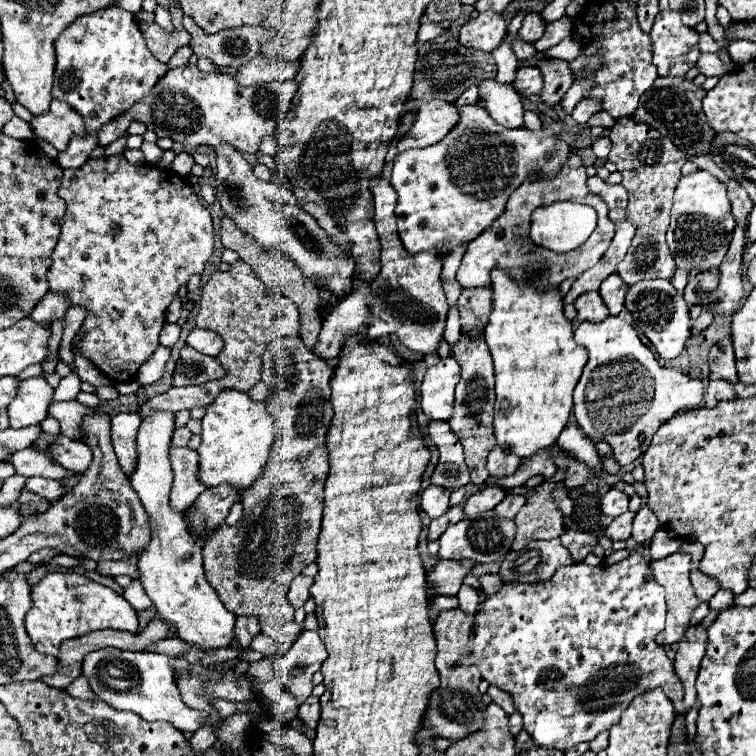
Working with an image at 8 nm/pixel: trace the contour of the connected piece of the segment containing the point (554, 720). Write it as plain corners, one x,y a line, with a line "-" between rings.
633,550
625,560
617,562
613,566
607,566
607,564
589,566
585,562
577,562
577,564
559,568
555,572
555,576
551,580
543,582
543,584
503,584
503,588
497,594
489,596
487,602
483,604
483,608
475,614
475,634
469,640
469,648
473,650
471,664
475,664
481,670
483,680
487,680
489,684
495,684
501,690
505,690
507,694
511,694
517,712
521,712
521,716
523,716
525,730
535,740
535,744
539,744
541,748
569,750
569,748
573,748
573,746
577,746
581,742
591,742
599,732
609,730
613,724
619,722
623,708
627,708
633,698
641,696
647,690
659,688
659,686
673,700
675,710
679,714
687,714
689,712
689,708
683,706
683,686
681,686
681,680
675,674
675,668
671,672
671,664
673,662
667,658
663,646
659,646
655,642
655,636
665,628
665,612
667,612
665,592
655,582
653,574
651,574
651,568
649,568
649,560
641,552

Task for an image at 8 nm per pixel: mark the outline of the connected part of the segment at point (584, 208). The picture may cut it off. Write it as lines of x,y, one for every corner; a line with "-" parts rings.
553,202
549,206
535,208
535,212
531,214
531,228
527,240
531,240
531,244
535,246
543,246
553,252
569,252
579,244
583,244
595,230
595,226
597,212
591,206
577,202

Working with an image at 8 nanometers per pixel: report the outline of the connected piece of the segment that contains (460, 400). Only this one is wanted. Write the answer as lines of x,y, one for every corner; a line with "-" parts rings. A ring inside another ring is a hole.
463,334
451,350
453,350
453,358
461,364
461,382
457,384
453,418
449,424
465,448
465,462
471,472
471,482
485,484
489,478
489,472
485,468
487,456
497,446
493,432
493,404
495,404
493,360
483,340
483,334

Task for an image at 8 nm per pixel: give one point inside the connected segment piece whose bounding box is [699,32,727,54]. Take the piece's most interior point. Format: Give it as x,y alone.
706,44

